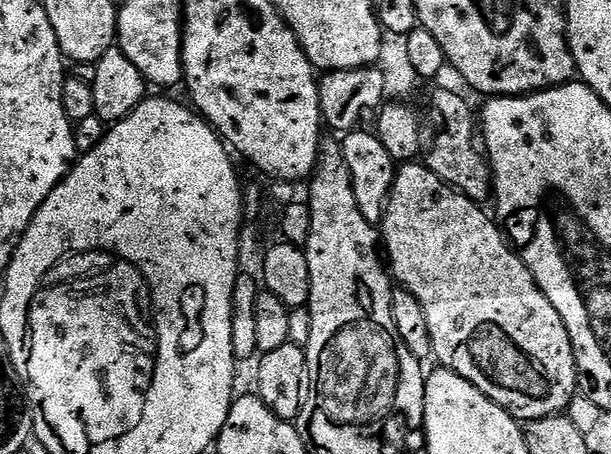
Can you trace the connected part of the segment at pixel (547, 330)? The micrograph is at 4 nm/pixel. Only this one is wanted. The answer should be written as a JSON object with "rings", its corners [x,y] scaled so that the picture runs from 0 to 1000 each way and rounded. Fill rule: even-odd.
{"rings":[[[656,359],[648,372],[648,390],[642,403],[642,427],[635,434],[635,449],[628,456],[628,482],[625,487],[625,537],[627,544],[628,537],[635,544],[637,566],[633,564],[633,570],[638,575],[640,606],[650,628],[668,634],[671,648],[678,648],[687,672],[694,676],[697,709],[704,718],[707,780],[718,808],[735,811],[736,817],[763,833],[763,841],[769,841],[782,857],[791,857],[799,837],[805,839],[805,855],[797,857],[795,868],[812,890],[830,892],[840,868],[848,868],[854,877],[856,890],[849,894],[848,903],[843,901],[841,914],[846,927],[869,930],[921,910],[946,863],[946,857],[943,857],[943,837],[946,839],[943,773],[936,760],[933,736],[926,727],[913,683],[907,683],[900,656],[894,656],[894,648],[879,630],[876,612],[871,610],[871,597],[858,584],[856,570],[846,557],[845,564],[838,557],[841,553],[840,540],[833,535],[827,513],[815,500],[813,487],[804,474],[799,478],[786,458],[791,456],[781,443],[773,441],[768,432],[759,432],[738,405],[730,405],[710,374],[700,370],[699,359]]]}

